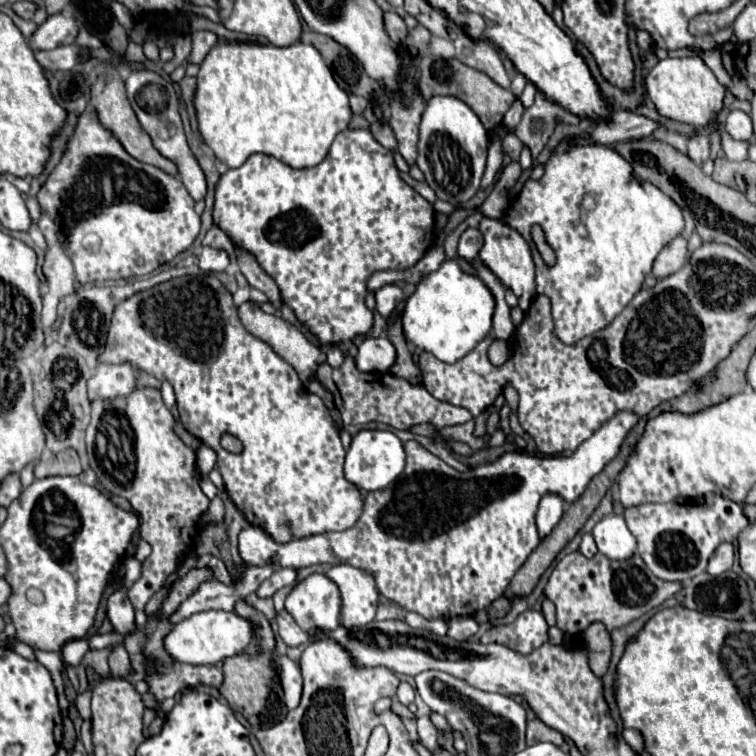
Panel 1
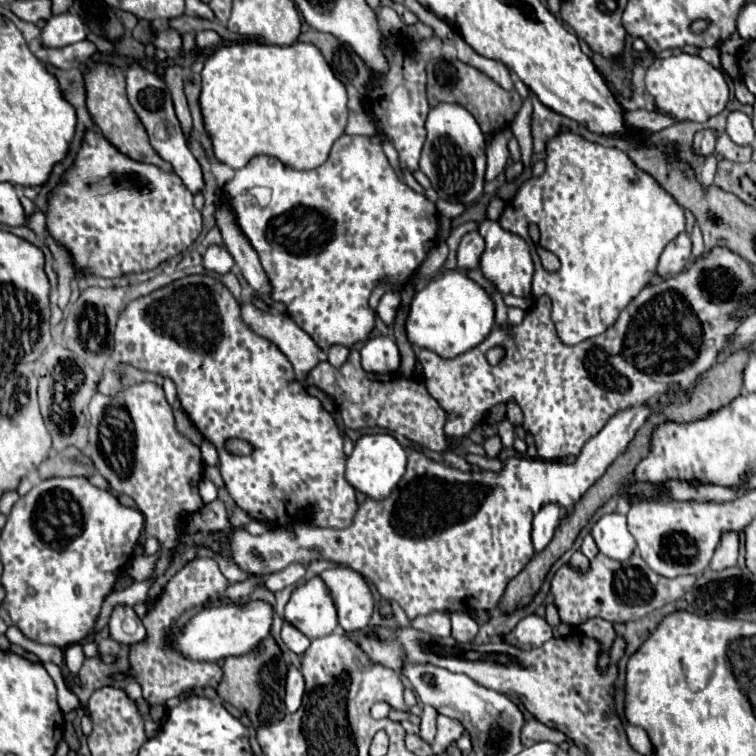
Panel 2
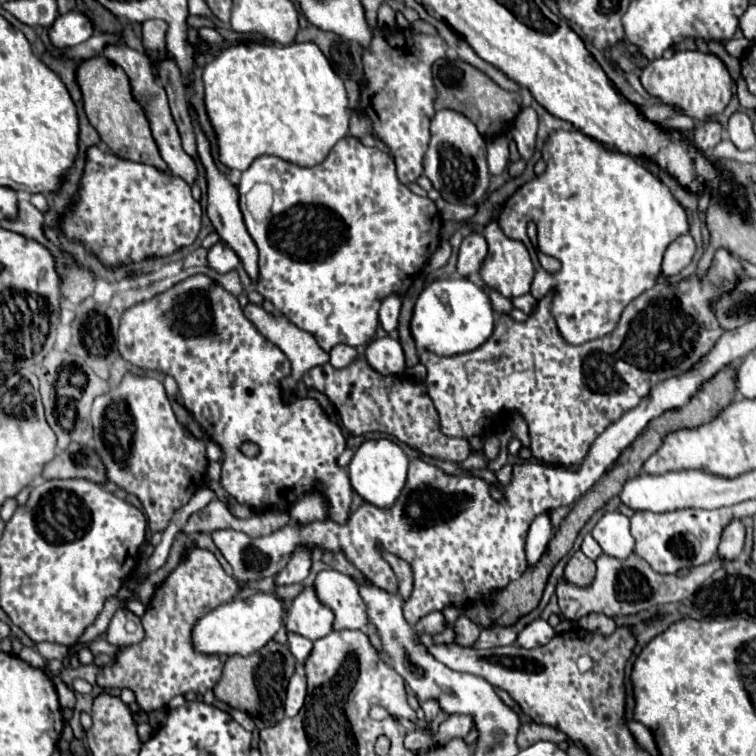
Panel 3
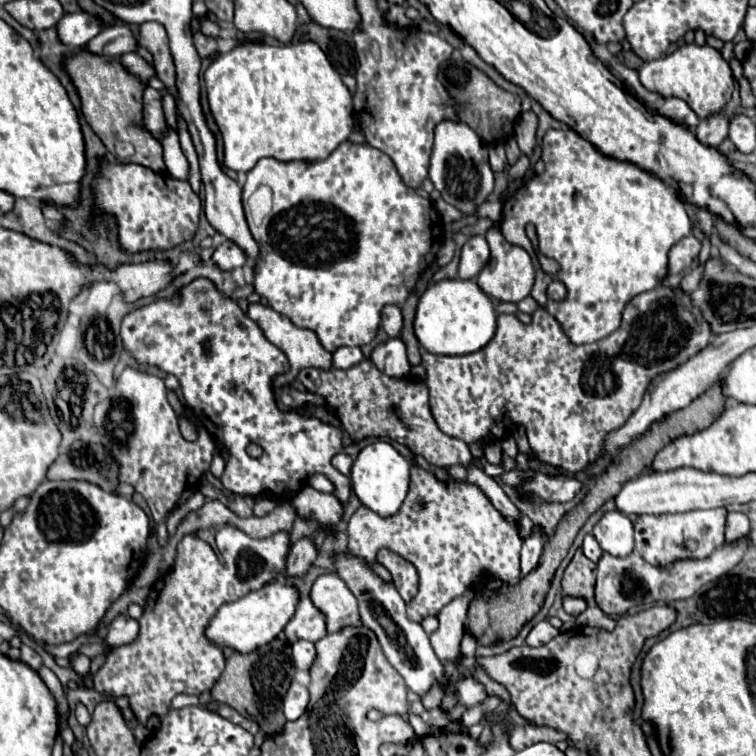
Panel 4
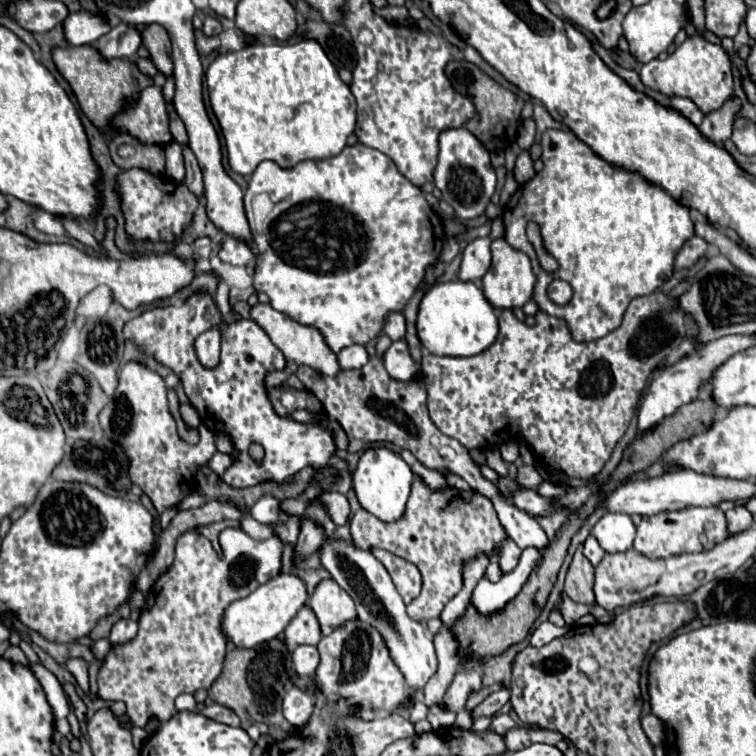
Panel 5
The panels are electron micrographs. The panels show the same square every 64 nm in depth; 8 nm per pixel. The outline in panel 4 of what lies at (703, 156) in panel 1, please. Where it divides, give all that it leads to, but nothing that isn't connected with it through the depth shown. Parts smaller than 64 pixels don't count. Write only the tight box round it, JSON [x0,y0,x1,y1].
[696,112,730,148]

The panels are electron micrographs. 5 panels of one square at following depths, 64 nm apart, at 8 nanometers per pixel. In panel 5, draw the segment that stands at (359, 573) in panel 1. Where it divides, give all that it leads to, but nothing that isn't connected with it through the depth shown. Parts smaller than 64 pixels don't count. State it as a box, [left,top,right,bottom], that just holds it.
[308,580,356,636]

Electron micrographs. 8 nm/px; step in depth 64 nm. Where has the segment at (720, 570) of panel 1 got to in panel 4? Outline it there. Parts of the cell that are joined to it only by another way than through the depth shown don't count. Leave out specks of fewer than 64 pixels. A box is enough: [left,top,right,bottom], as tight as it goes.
[726,512,750,540]

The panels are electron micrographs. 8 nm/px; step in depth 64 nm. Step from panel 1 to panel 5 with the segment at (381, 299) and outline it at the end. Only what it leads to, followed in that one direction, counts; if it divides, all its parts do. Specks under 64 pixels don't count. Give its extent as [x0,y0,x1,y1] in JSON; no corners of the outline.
[384,312,406,340]

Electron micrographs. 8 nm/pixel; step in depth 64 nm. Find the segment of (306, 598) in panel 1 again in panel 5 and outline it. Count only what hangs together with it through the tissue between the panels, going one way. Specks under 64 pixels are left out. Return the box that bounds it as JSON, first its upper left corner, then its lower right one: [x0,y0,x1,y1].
[284,606,322,652]

